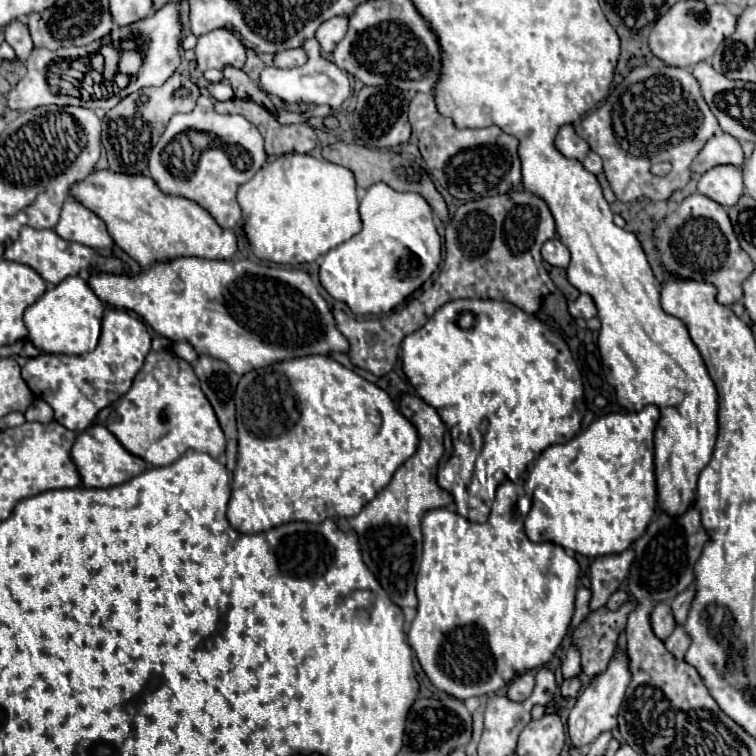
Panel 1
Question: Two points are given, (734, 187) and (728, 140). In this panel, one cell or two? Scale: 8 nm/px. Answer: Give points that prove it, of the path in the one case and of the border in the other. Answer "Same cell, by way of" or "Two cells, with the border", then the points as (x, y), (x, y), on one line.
Two cells, with the border (699, 176), (701, 174), (706, 173), (706, 171), (713, 169), (714, 167), (718, 167), (718, 165), (733, 165), (734, 167), (737, 167), (741, 170)

